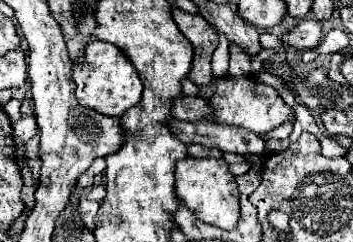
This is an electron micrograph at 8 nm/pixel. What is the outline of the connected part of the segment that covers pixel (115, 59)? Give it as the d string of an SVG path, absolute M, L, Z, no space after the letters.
M93 40L87 44L85 62L73 68L73 82L77 86L77 100L79 104L93 108L105 116L123 116L131 106L141 100L141 78L131 64L131 60L121 52L119 46L111 42Z

